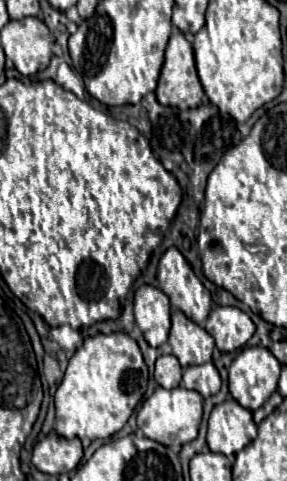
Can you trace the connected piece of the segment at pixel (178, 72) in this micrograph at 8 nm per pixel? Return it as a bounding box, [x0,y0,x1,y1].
[156,30,204,110]

